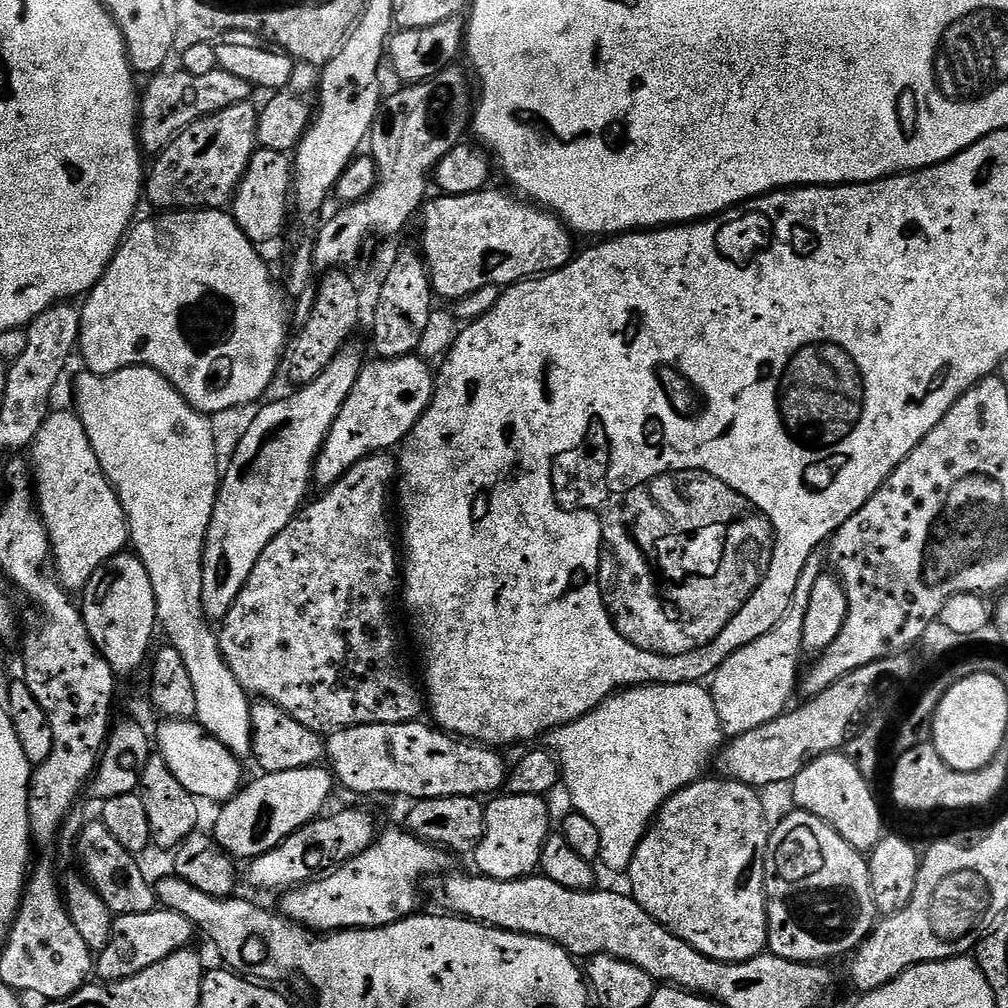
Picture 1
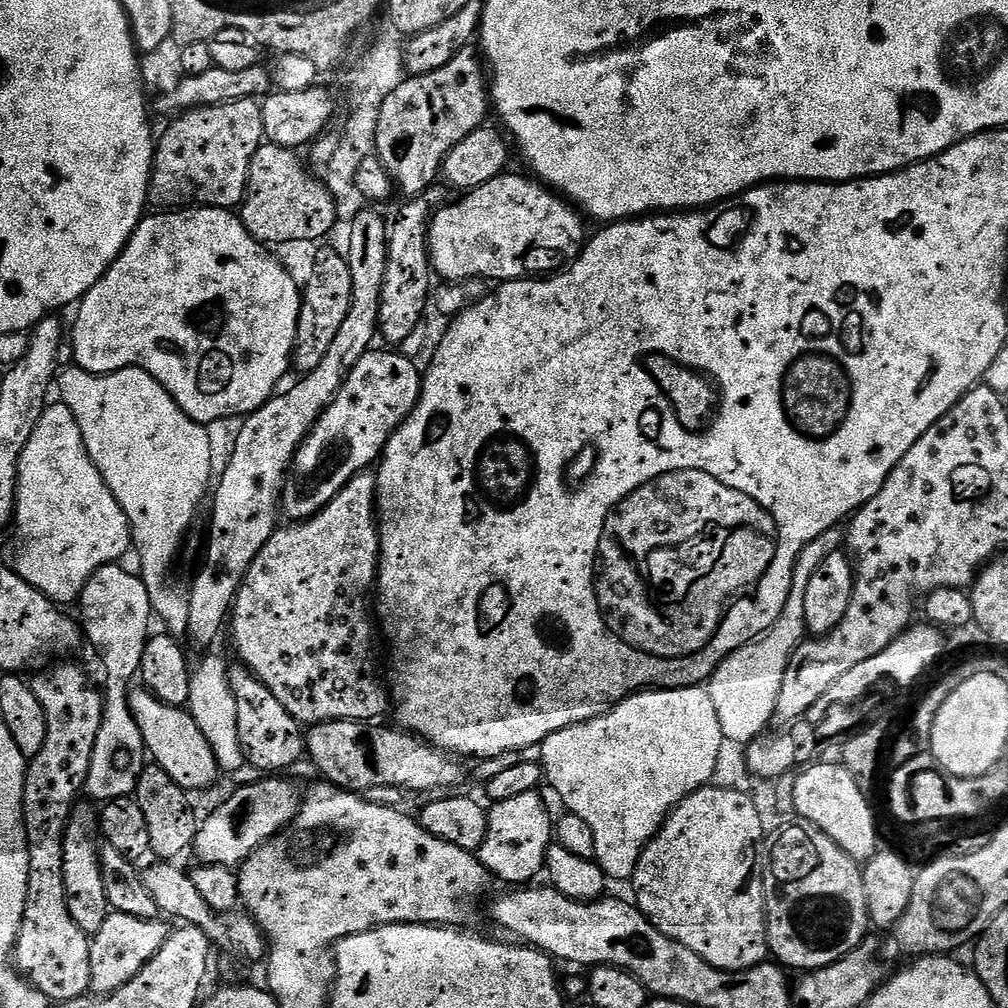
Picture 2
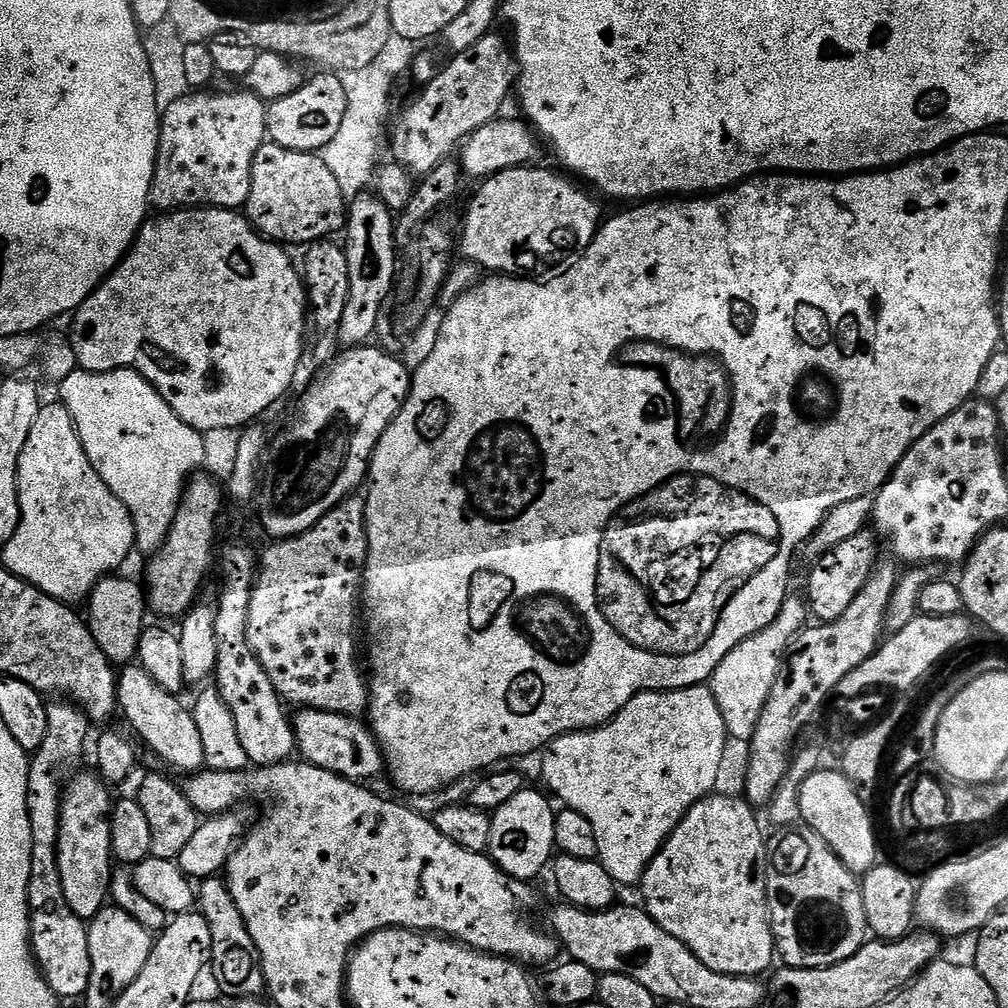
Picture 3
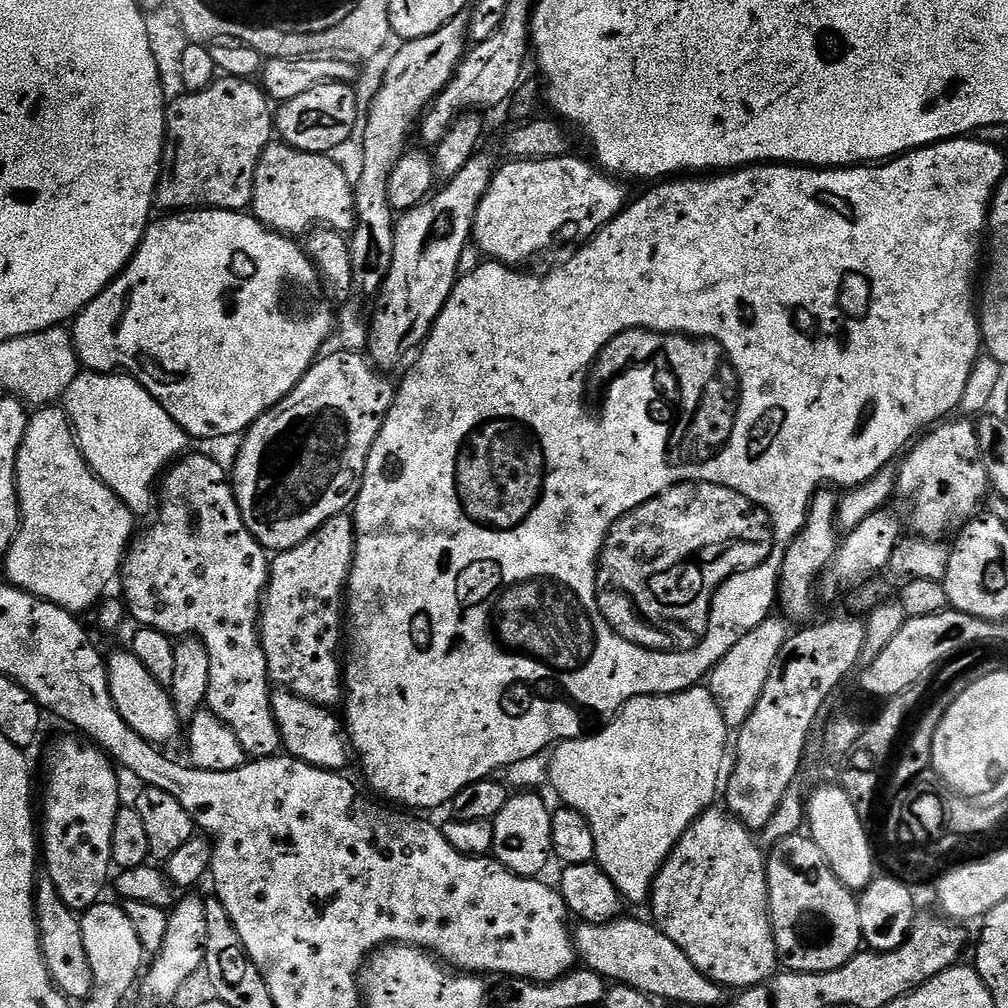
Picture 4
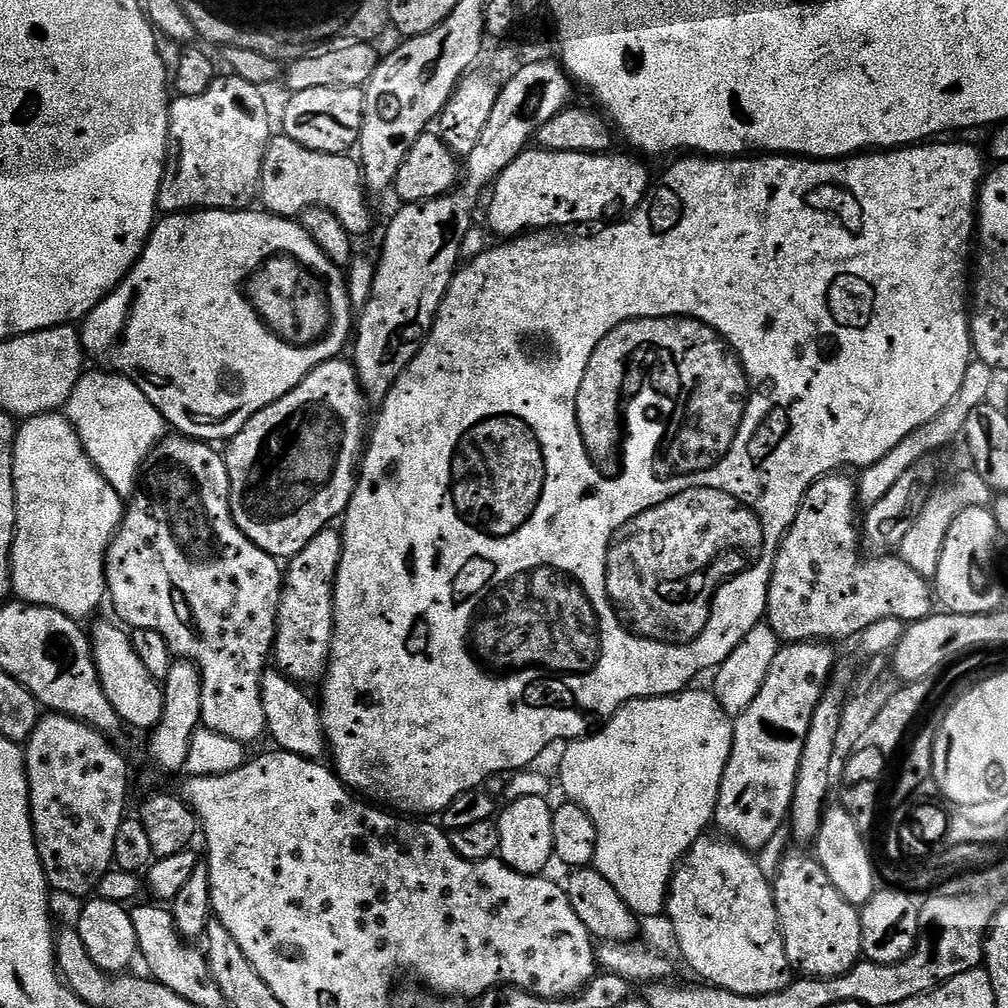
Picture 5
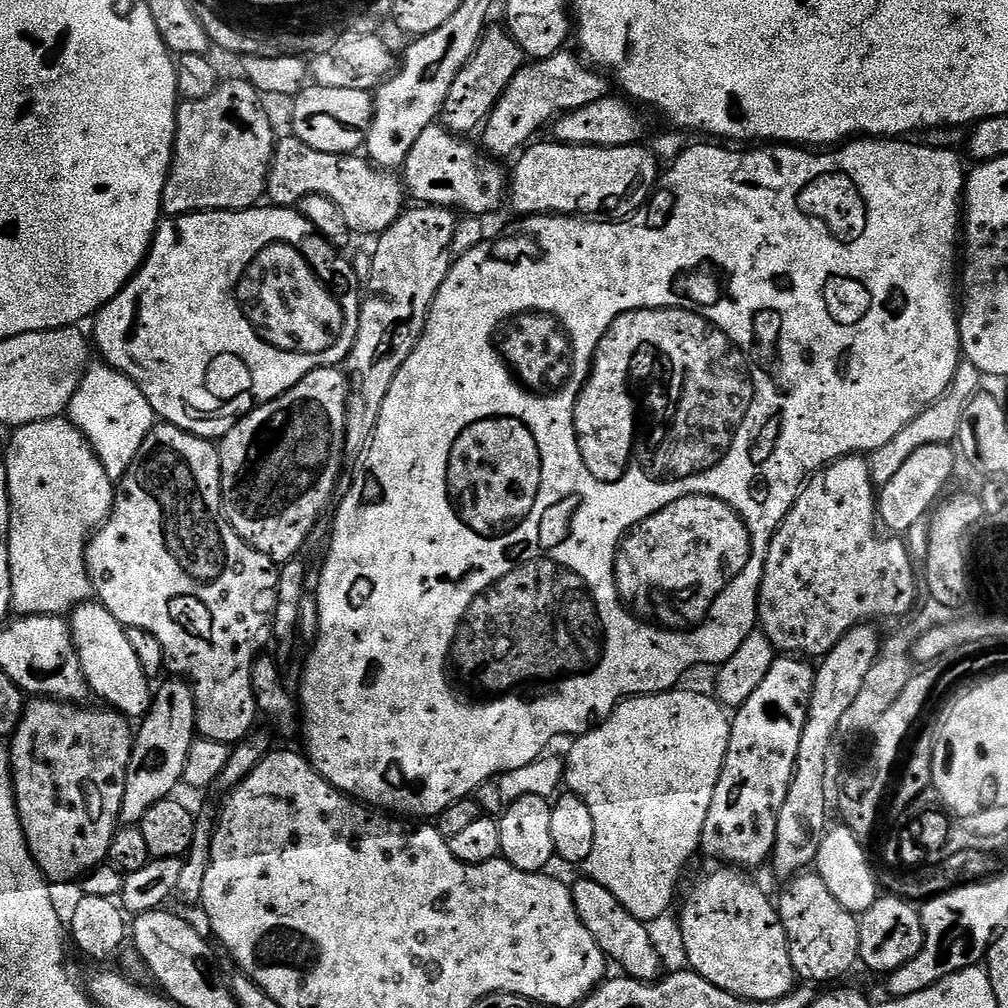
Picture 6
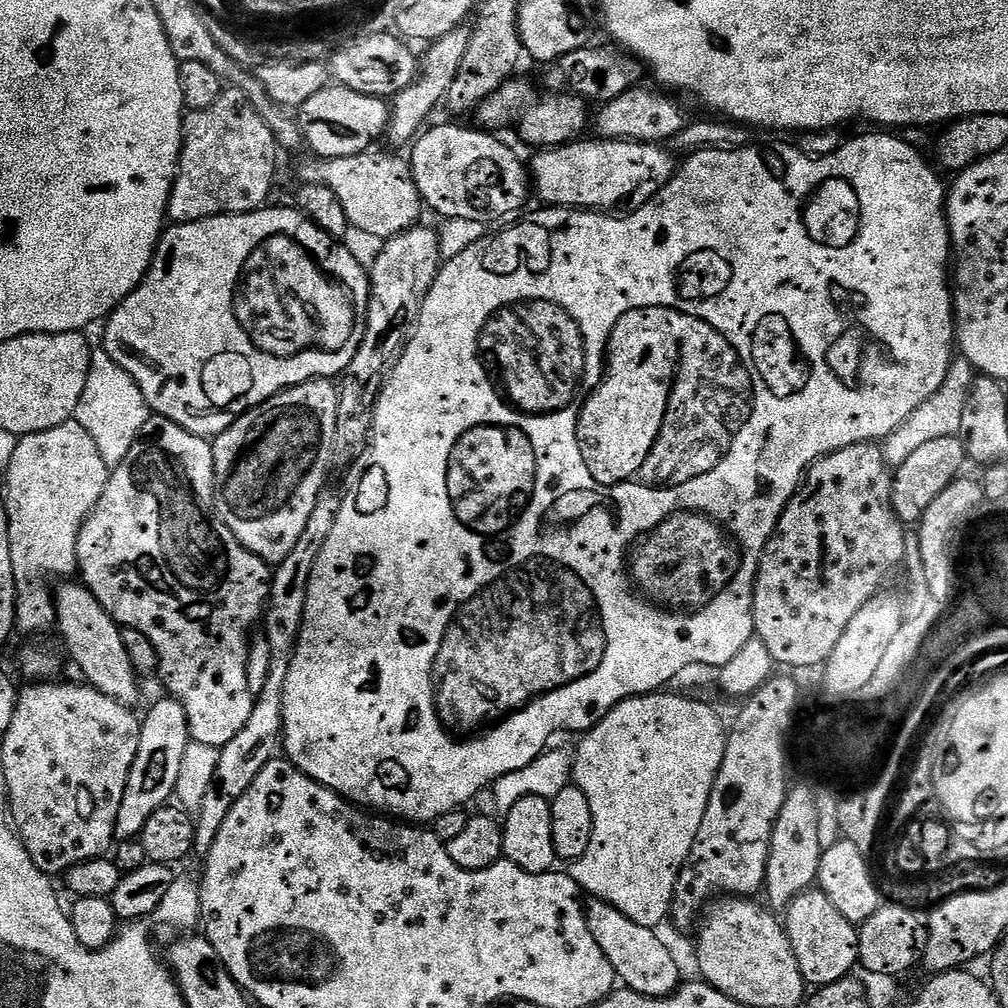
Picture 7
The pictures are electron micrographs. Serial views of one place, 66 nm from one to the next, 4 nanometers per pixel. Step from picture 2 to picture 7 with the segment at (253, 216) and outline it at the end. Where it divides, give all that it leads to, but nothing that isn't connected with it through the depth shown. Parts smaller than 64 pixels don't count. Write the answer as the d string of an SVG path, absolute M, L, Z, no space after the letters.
M369 150L342 158L311 158L300 168L300 180L306 184L330 186L346 210L346 218L353 229L373 236L377 242L392 239L421 223L420 211L426 205L414 182L412 165L407 159L392 152Z

